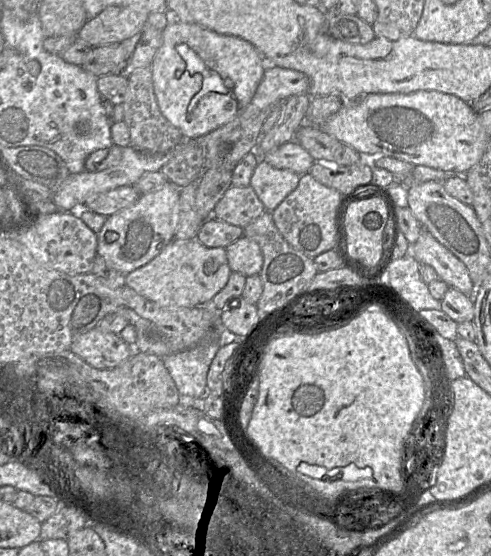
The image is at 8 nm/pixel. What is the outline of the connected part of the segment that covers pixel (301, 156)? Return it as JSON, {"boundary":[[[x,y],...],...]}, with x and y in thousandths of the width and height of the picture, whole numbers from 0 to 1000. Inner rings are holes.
{"boundary":[[[601,252],[578,257],[530,286],[560,302],[587,304],[609,315],[625,311],[642,293],[631,275]]]}

